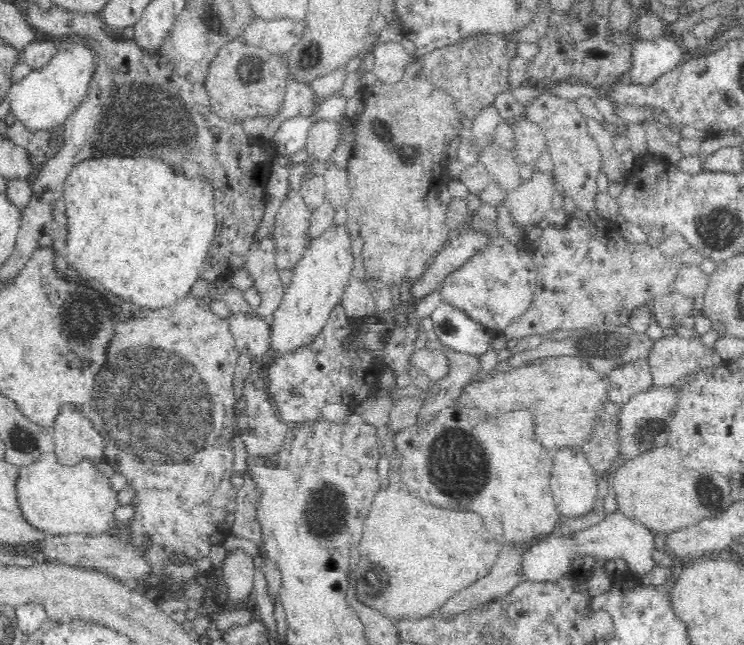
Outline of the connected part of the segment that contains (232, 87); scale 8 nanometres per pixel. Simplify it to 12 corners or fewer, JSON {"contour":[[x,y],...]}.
{"contour":[[246,42],[217,52],[204,83],[233,124],[271,118],[287,69]]}

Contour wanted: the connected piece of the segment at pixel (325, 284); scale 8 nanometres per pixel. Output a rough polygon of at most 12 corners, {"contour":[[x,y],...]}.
{"contour":[[348,228],[307,244],[274,312],[271,345],[312,341],[354,267]]}

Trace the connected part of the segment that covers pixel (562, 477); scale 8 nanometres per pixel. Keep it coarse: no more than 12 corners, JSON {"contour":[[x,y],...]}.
{"contour":[[580,450],[554,456],[556,514],[569,523],[596,508],[596,473]]}

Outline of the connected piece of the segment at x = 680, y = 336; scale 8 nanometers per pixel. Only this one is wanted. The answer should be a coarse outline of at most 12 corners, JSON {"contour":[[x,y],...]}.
{"contour":[[677,332],[650,349],[652,384],[724,363],[701,335]]}

